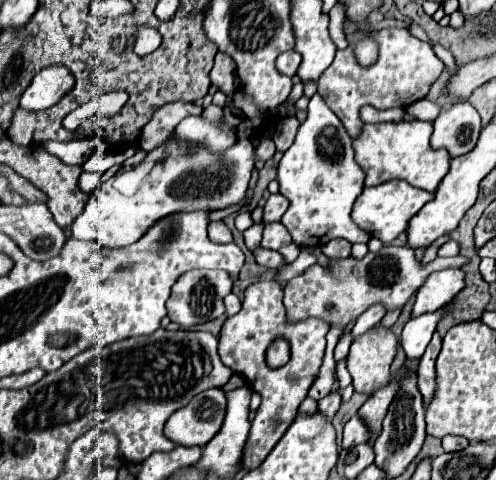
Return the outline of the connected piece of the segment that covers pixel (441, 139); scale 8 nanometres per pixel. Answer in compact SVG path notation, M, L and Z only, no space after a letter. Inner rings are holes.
M454 103L436 117L430 145L448 149L450 157L460 157L476 147L480 129L478 111L470 103Z

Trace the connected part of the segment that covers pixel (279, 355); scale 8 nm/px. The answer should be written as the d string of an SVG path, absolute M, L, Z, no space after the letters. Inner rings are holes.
M276 339L266 351L266 359L268 359L270 367L282 367L290 359L288 343L284 339Z

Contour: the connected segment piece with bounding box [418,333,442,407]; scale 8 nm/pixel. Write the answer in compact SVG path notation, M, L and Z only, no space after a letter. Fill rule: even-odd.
M434 333L426 353L422 355L420 363L418 363L418 389L422 393L422 401L424 401L424 407L430 405L434 393L436 393L436 369L434 369L434 363L436 363L436 357L440 353L440 335Z

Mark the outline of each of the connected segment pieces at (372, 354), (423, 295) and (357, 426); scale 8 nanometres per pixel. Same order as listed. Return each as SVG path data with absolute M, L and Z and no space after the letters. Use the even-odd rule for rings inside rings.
M380 323L354 339L346 359L354 391L374 393L390 381L390 365L396 357L396 345L398 337L392 329L386 329Z
M442 269L432 273L418 289L412 317L418 317L420 313L428 313L448 305L464 287L466 283L464 283L462 269Z
M354 415L354 417L344 425L344 441L342 441L342 445L344 445L344 449L350 449L350 447L354 447L354 445L360 445L360 443L368 441L370 435L372 435L372 433L370 433L368 425L364 423L364 419L362 419L360 415Z

